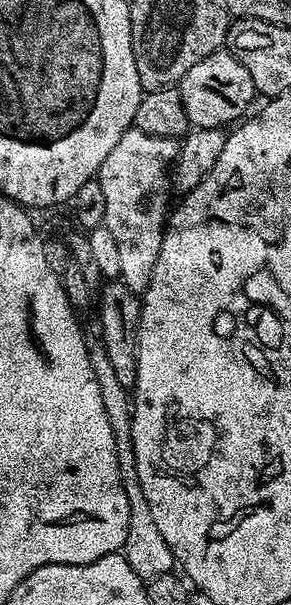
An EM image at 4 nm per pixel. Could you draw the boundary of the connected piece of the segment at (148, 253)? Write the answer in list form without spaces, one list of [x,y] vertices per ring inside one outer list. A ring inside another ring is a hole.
[[[130,129],[119,137],[115,149],[107,153],[107,161],[103,161],[95,176],[99,185],[103,185],[107,204],[103,226],[111,229],[111,237],[115,237],[115,246],[119,248],[119,282],[139,297],[144,296],[155,261],[159,261],[159,249],[171,211],[171,168],[178,154],[178,140],[151,137]]]

